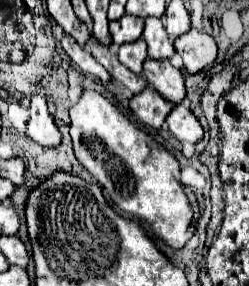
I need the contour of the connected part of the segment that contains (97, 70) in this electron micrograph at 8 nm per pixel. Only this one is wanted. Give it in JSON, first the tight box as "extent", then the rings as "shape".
{"extent":[61,35,111,83],"shape":[[[63,35],[61,47],[63,47],[63,51],[71,57],[71,61],[75,63],[75,67],[79,67],[83,73],[95,75],[95,77],[99,77],[103,83],[107,83],[107,81],[111,79],[111,75],[107,73],[107,69],[103,69],[103,65],[99,65],[99,61],[95,61],[95,57],[93,57],[85,47],[79,47],[73,37]]]}

